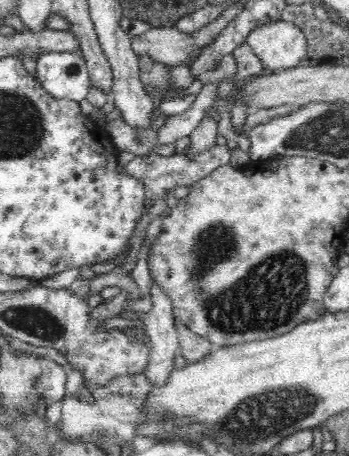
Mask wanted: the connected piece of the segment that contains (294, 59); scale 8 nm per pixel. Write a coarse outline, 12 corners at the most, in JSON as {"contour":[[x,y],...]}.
{"contour":[[283,20],[245,42],[271,70],[299,67],[305,33]]}

